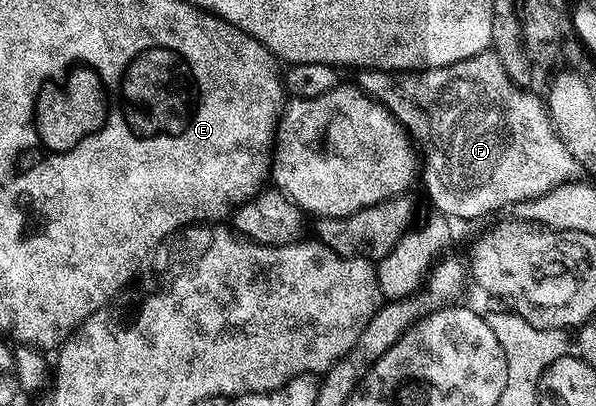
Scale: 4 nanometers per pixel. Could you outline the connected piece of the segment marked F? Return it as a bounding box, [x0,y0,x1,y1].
[357,52,580,219]

